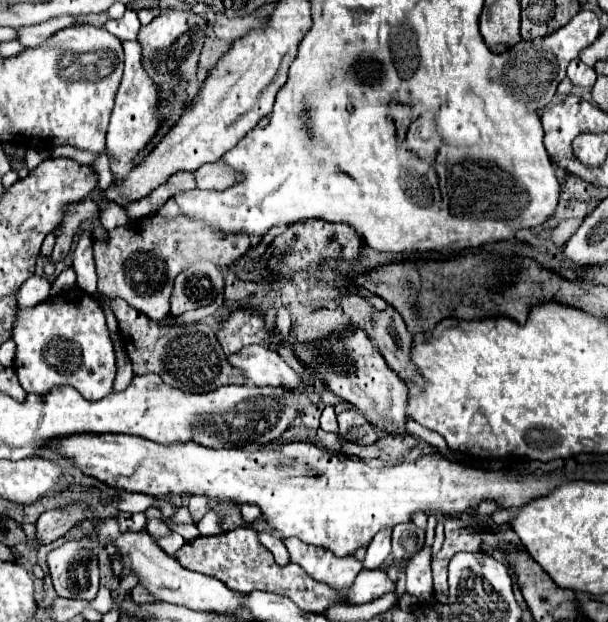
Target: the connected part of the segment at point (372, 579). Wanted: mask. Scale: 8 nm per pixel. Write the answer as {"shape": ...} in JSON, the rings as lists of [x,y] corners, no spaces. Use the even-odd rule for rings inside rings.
{"shape":[[[363,569],[355,579],[355,589],[351,589],[351,601],[349,603],[361,605],[361,603],[375,601],[375,599],[383,597],[385,593],[395,591],[395,587],[397,587],[397,583],[391,581],[385,571]]]}

